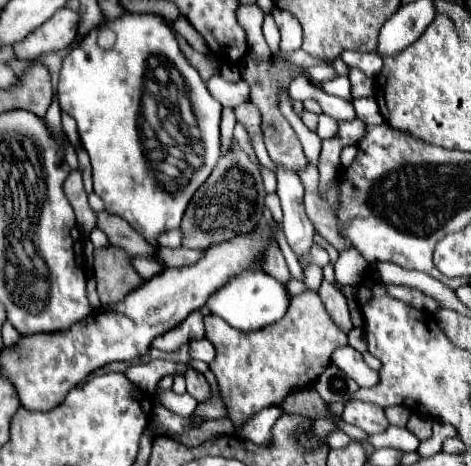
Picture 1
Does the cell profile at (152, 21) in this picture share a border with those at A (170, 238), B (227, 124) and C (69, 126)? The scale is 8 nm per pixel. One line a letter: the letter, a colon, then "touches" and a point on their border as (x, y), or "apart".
A: touches (163, 231)
B: touches (219, 131)
C: touches (76, 124)

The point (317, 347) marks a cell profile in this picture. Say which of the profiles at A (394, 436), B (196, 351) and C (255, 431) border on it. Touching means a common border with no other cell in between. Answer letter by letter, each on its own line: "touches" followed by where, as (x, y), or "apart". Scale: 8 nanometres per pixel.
A: apart
B: touches (213, 348)
C: touches (262, 410)

